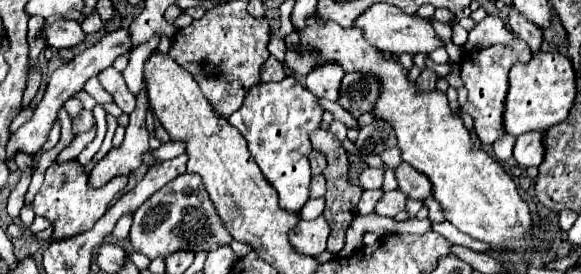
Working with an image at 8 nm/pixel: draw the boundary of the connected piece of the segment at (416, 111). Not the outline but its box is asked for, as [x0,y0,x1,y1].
[285,16,551,256]

